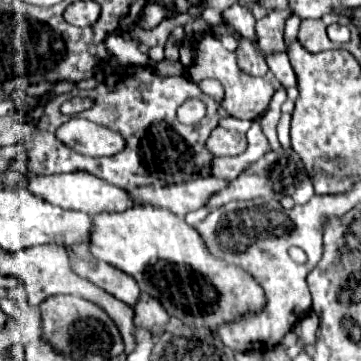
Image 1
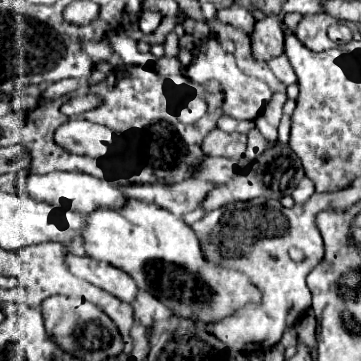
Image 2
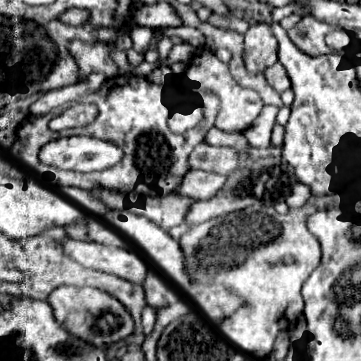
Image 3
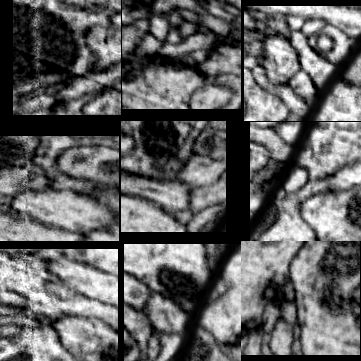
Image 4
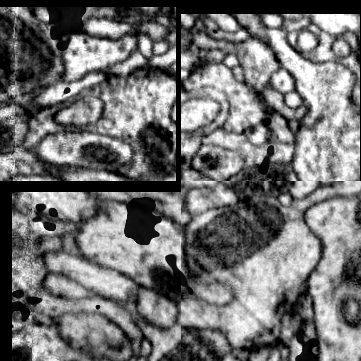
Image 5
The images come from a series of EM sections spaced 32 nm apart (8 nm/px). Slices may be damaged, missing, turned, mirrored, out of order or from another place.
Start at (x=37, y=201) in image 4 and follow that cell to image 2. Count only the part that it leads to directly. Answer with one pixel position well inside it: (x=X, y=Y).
(x=73, y=192)

